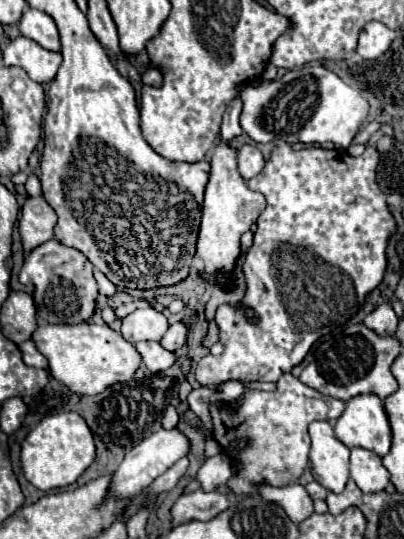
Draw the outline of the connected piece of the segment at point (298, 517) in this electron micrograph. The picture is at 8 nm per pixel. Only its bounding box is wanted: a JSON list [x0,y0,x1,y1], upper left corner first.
[257,483,313,523]

